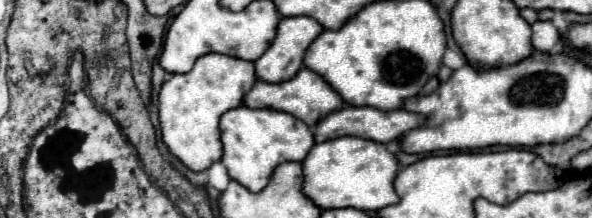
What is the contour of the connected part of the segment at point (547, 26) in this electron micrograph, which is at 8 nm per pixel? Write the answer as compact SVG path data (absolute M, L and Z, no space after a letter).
M536 22L532 24L532 44L540 52L550 52L560 42L560 32L552 22Z

